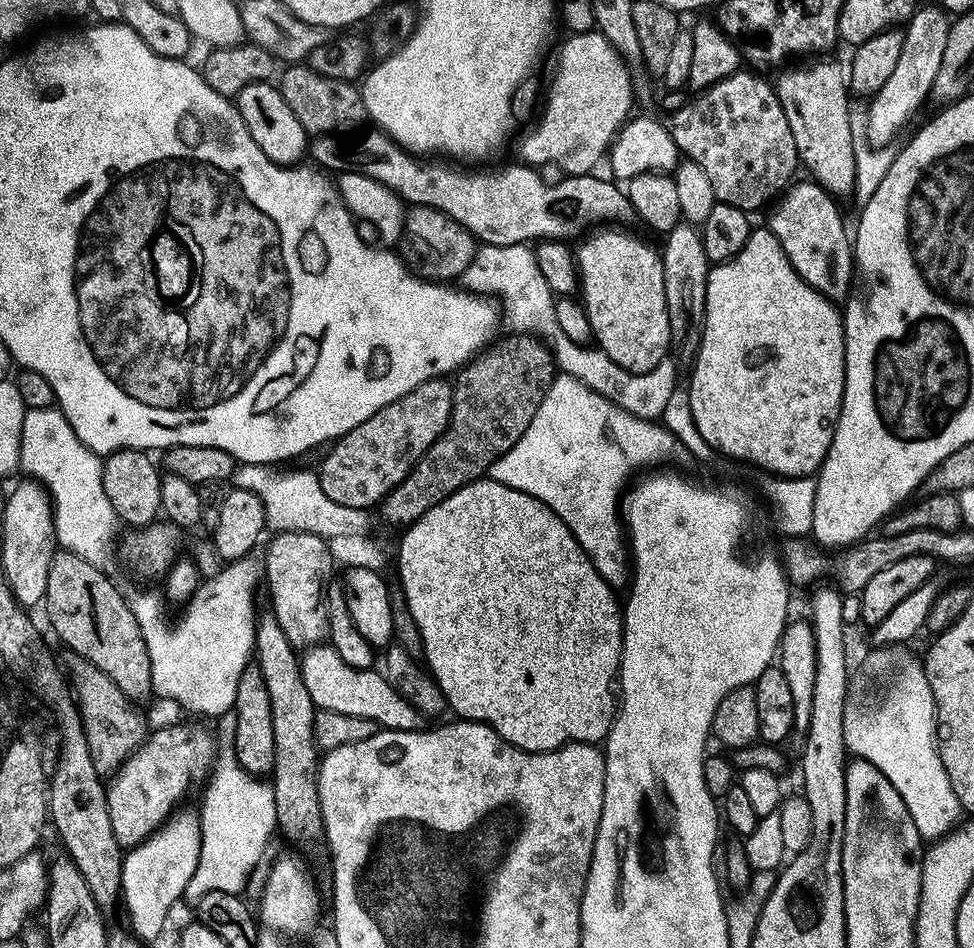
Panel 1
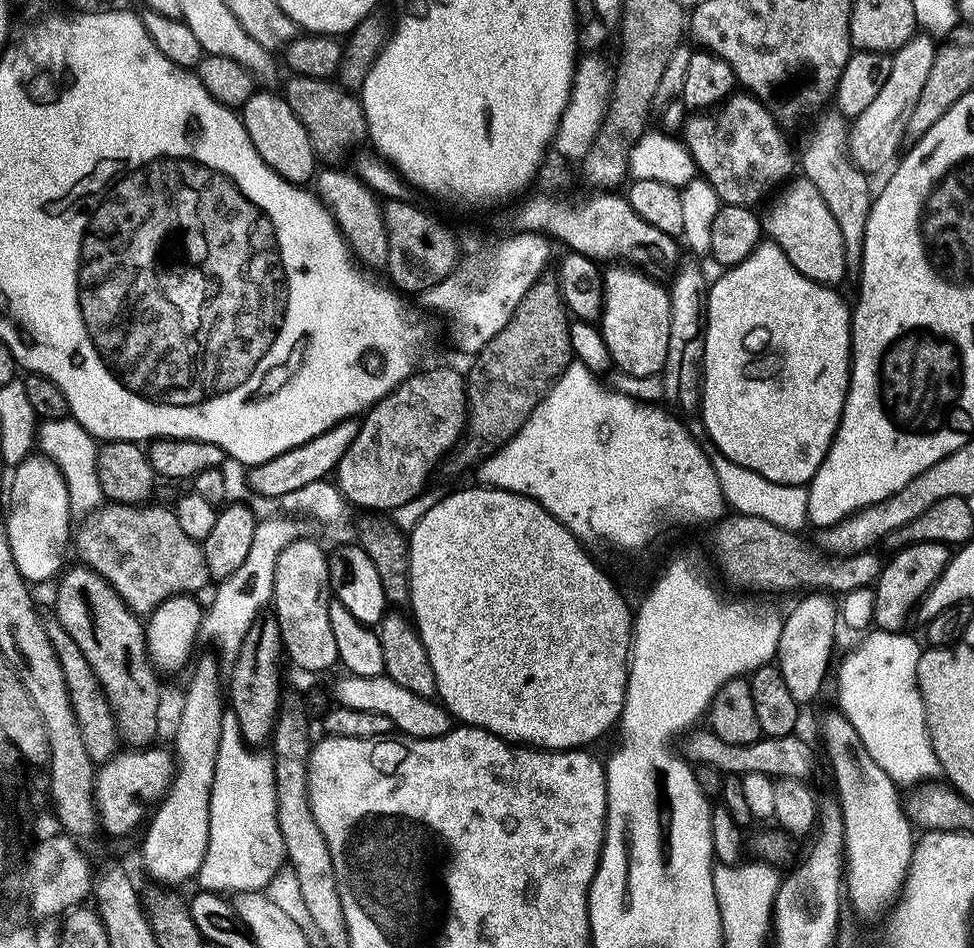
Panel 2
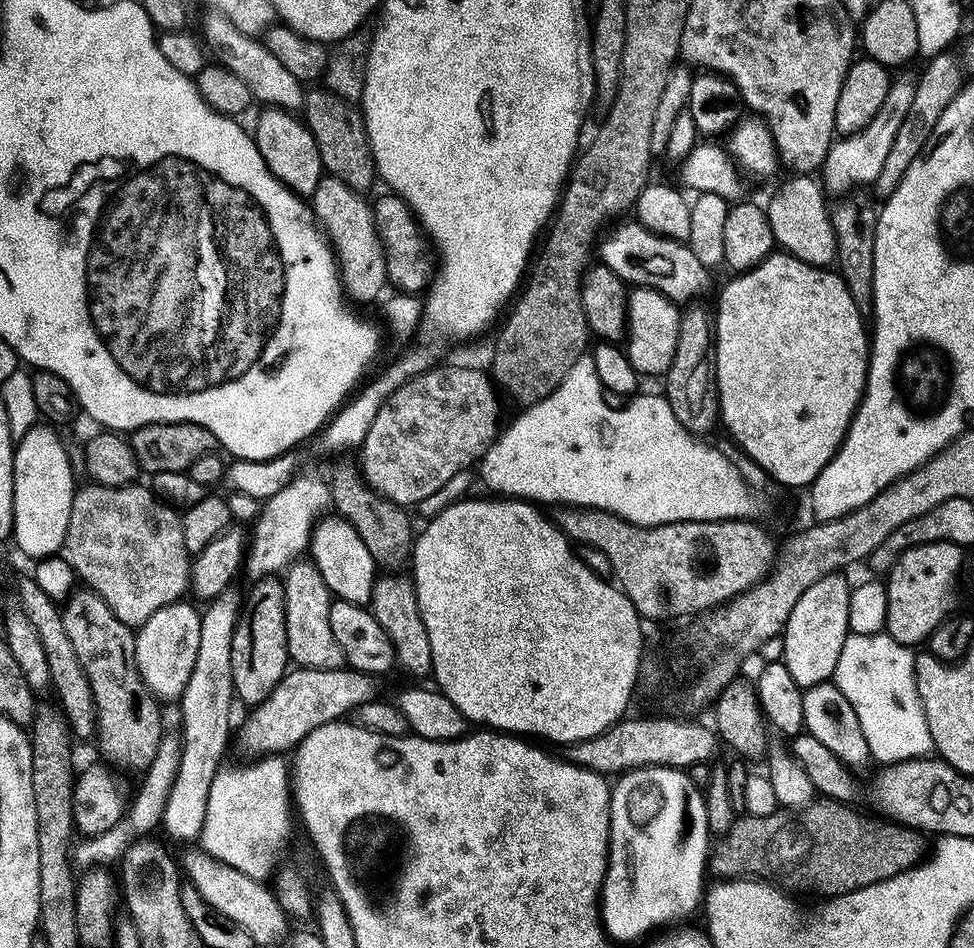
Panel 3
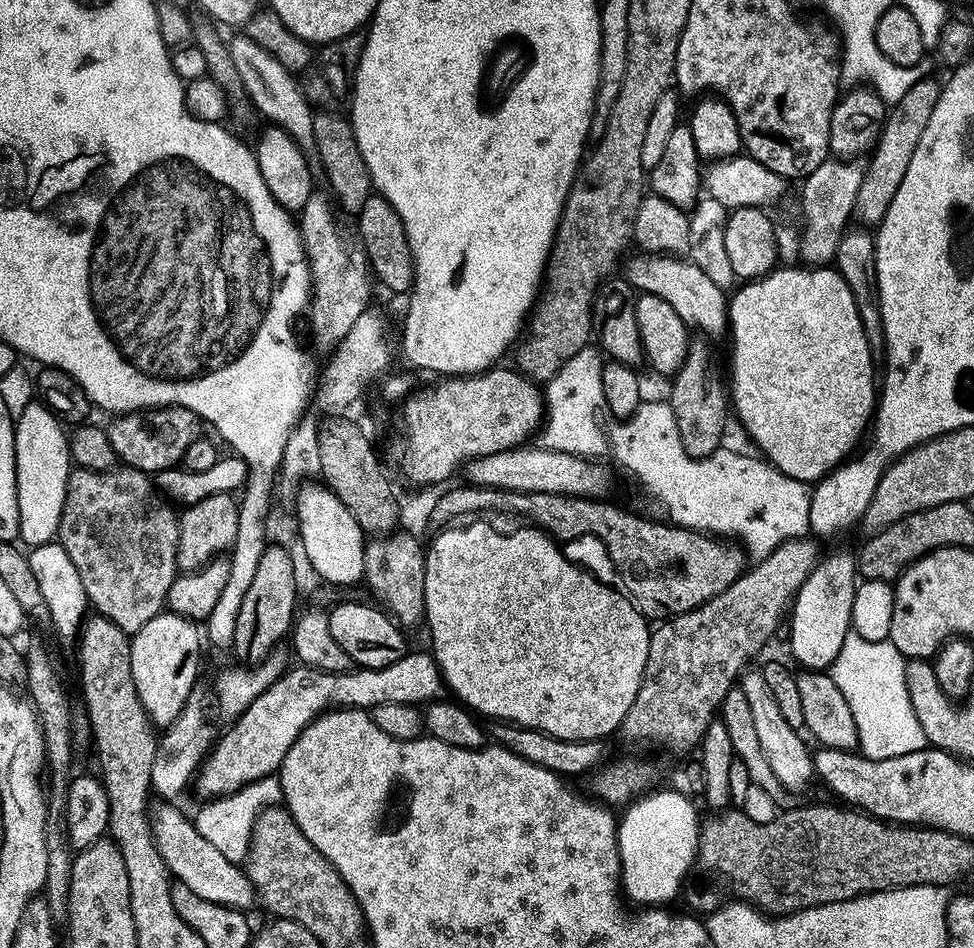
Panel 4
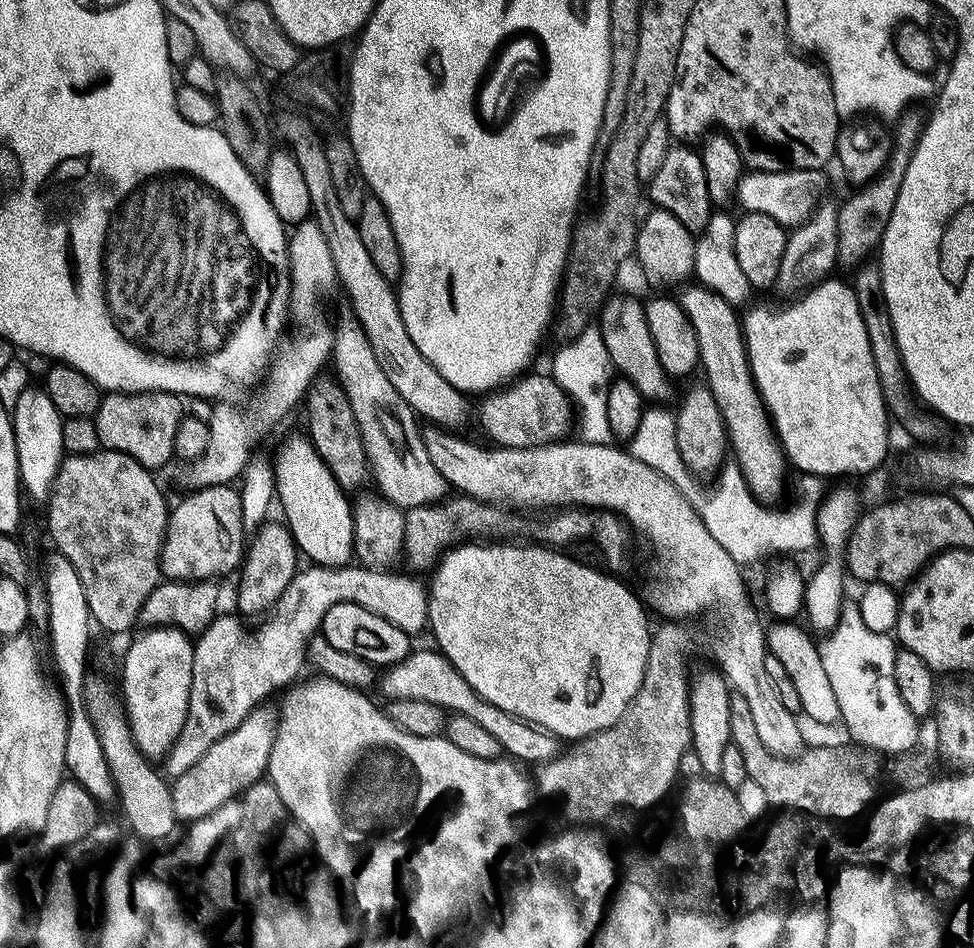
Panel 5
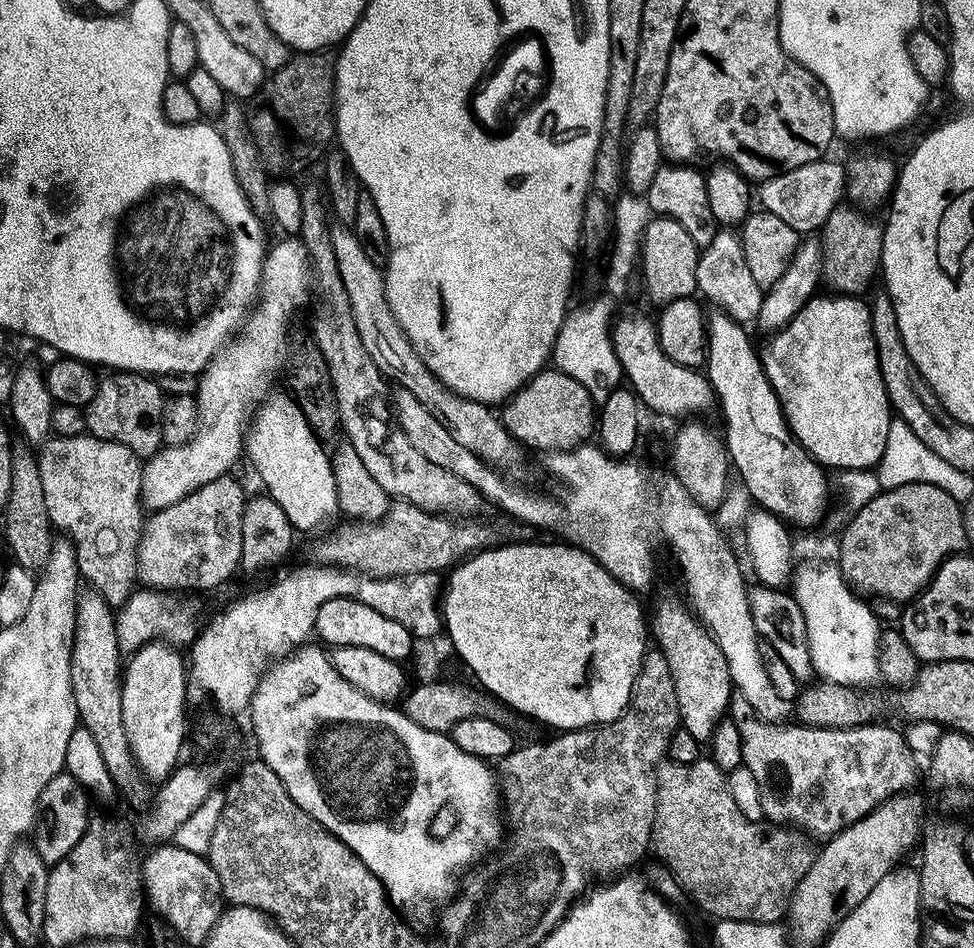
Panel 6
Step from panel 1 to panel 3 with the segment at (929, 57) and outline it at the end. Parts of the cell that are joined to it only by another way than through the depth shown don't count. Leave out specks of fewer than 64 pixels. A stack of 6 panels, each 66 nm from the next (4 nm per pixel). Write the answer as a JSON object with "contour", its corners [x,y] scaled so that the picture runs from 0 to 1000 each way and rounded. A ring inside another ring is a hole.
{"contour":[[[919,83],[910,99],[910,105],[896,126],[887,136],[869,145],[855,149],[842,176],[842,192],[851,205],[859,207],[872,204],[876,198],[891,194],[896,195],[906,174],[910,171],[911,160],[914,159],[918,143],[926,131],[926,126],[934,116],[935,104],[938,101],[939,90],[934,85]],[[844,184],[844,186],[843,186]]]}

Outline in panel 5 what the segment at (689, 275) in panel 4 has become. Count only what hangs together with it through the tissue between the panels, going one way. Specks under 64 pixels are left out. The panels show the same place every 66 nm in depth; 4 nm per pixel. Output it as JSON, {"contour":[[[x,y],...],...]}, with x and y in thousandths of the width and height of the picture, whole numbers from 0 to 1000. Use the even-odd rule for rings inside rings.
{"contour":[[[711,300],[706,303],[696,314],[696,320],[705,334],[708,335],[709,343],[717,352],[719,362],[719,383],[718,387],[723,388],[722,400],[728,411],[732,414],[736,422],[736,428],[740,432],[746,451],[746,467],[751,476],[756,476],[755,488],[759,489],[764,503],[768,508],[777,526],[785,530],[797,530],[805,519],[805,501],[811,497],[807,488],[804,473],[801,470],[801,461],[797,458],[797,453],[793,446],[793,440],[789,438],[789,431],[784,429],[784,422],[780,420],[780,414],[776,410],[776,404],[772,402],[772,387],[768,385],[768,365],[764,362],[764,348],[761,334],[756,334],[757,326],[753,322],[746,321],[743,315],[730,305],[720,300]]]}

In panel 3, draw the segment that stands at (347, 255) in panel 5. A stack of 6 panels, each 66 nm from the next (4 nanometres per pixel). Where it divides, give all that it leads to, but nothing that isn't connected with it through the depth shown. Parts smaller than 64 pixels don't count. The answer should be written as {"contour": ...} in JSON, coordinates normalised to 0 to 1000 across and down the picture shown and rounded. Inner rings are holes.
{"contour":[[[214,11],[209,17],[209,38],[213,50],[220,53],[223,64],[248,83],[258,102],[268,111],[304,118],[311,113],[313,96],[309,85],[274,53],[262,38],[254,38],[226,13]]]}

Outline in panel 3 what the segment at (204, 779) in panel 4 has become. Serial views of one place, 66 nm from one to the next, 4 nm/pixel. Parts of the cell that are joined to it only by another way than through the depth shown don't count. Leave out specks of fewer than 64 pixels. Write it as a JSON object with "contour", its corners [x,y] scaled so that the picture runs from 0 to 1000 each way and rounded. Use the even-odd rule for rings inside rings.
{"contour":[[[356,703],[343,707],[301,704],[292,710],[278,732],[256,750],[259,752],[252,757],[251,765],[245,765],[246,785],[259,800],[299,794],[318,770],[352,759],[364,752],[368,745],[387,737],[386,717],[385,712]]]}

